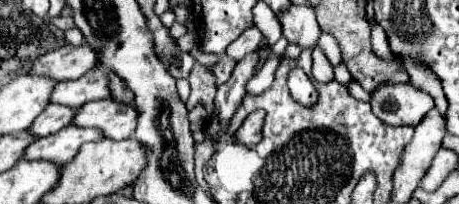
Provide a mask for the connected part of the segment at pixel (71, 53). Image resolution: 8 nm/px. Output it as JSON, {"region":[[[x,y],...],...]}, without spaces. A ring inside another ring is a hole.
{"region":[[[84,43],[80,47],[64,45],[56,51],[48,51],[46,55],[38,57],[32,65],[32,73],[42,73],[46,77],[54,77],[56,81],[68,81],[78,79],[86,71],[94,69],[100,63],[98,49]]]}

